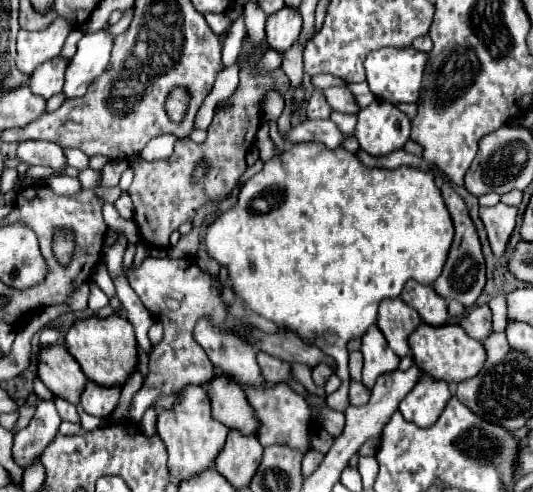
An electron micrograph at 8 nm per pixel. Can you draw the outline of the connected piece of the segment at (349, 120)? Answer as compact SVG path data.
M332 112L330 120L340 128L342 134L352 134L356 126L356 116L354 114L344 114L344 112Z

